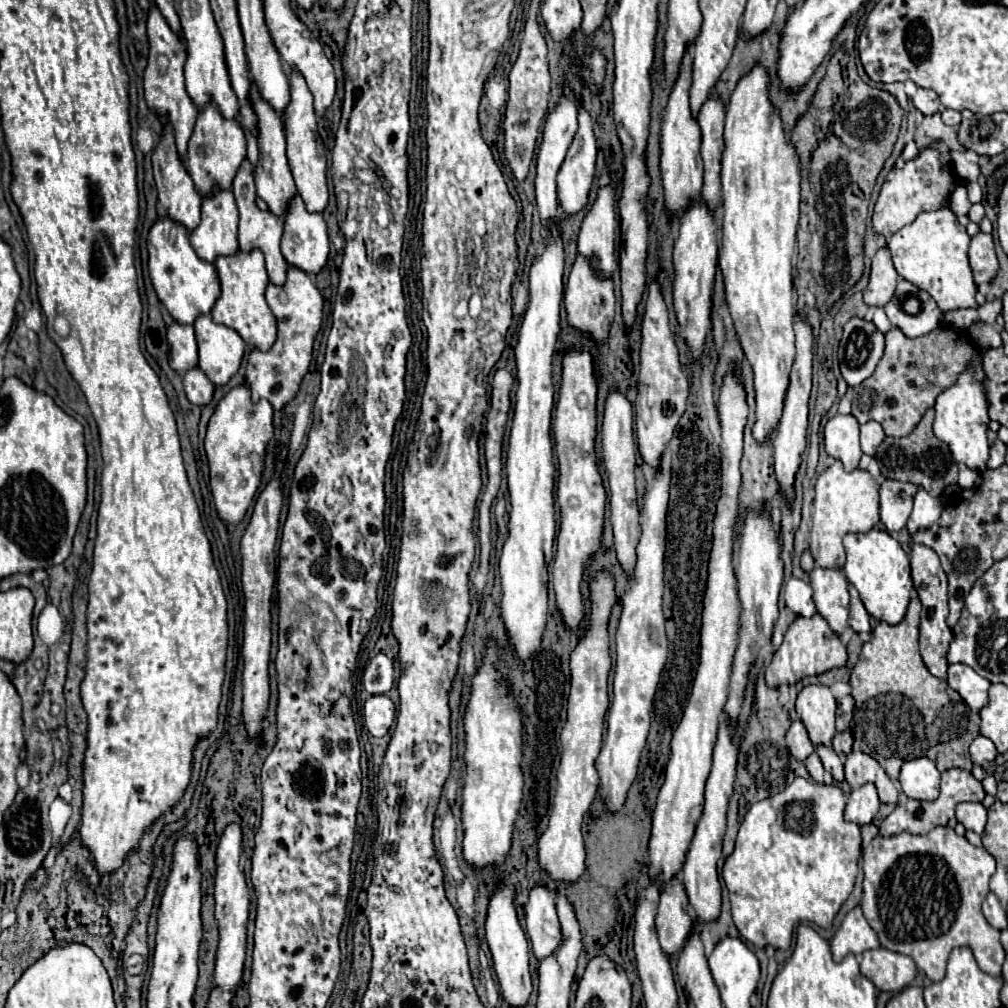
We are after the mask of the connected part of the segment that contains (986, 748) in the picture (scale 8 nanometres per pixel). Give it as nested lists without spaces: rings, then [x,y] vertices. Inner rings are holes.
[[[979,735],[973,743],[971,743],[971,757],[975,765],[983,765],[983,763],[991,763],[997,757],[997,749],[993,745],[991,739]]]

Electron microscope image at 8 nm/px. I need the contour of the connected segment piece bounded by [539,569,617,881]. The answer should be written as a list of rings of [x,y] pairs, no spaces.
[[[601,569],[595,573],[595,579],[589,583],[589,599],[591,599],[589,627],[571,653],[571,693],[567,705],[567,723],[561,733],[563,753],[557,771],[553,813],[549,817],[547,831],[539,839],[539,863],[557,881],[577,881],[585,869],[585,845],[581,837],[581,821],[585,811],[591,807],[599,785],[595,759],[601,749],[605,713],[609,707],[607,677],[611,669],[611,657],[609,657],[607,623],[611,617],[611,609],[617,603],[615,579],[611,571]]]

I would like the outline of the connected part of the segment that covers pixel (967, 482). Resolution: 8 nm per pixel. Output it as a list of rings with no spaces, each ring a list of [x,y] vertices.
[[[963,463],[959,465],[959,481],[957,481],[957,485],[959,485],[961,489],[969,489],[969,487],[973,487],[973,483],[975,483],[977,477],[979,477],[979,475],[977,475],[975,471],[971,471],[971,469],[965,467]]]

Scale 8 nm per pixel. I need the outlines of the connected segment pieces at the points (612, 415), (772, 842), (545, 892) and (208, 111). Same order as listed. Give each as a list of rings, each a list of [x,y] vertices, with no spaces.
[[[613,391],[605,405],[603,419],[603,461],[611,485],[611,525],[615,531],[615,551],[623,569],[629,573],[635,567],[635,547],[641,535],[639,509],[635,493],[635,441],[633,441],[633,409],[623,393]]]
[[[797,777],[783,791],[755,803],[747,811],[737,833],[735,849],[725,859],[723,881],[729,891],[733,921],[741,937],[749,943],[755,947],[773,945],[777,949],[787,949],[795,925],[811,921],[819,927],[831,927],[839,907],[853,891],[861,857],[861,829],[857,823],[843,819],[843,809],[845,795],[839,785],[823,785]]]
[[[535,885],[529,891],[525,917],[527,917],[527,937],[531,939],[535,957],[543,959],[551,955],[561,943],[561,927],[555,911],[553,893],[549,887]]]
[[[207,103],[199,109],[199,117],[193,129],[193,135],[189,139],[185,167],[189,175],[193,177],[193,183],[201,195],[209,195],[217,189],[229,189],[231,181],[241,165],[241,161],[247,157],[247,141],[243,135],[241,125],[235,119],[225,119],[215,103]]]

